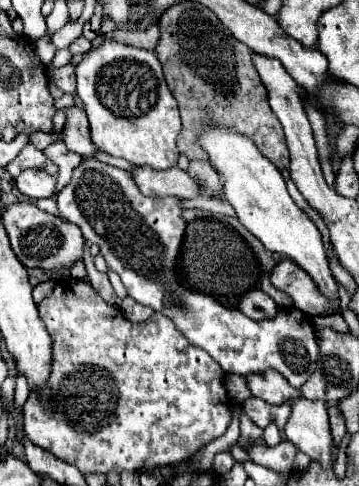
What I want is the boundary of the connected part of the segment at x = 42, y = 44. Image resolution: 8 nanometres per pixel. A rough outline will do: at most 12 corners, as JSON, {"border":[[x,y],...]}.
{"border":[[47,32],[34,45],[37,56],[46,66],[56,52],[50,42],[51,32]]}

